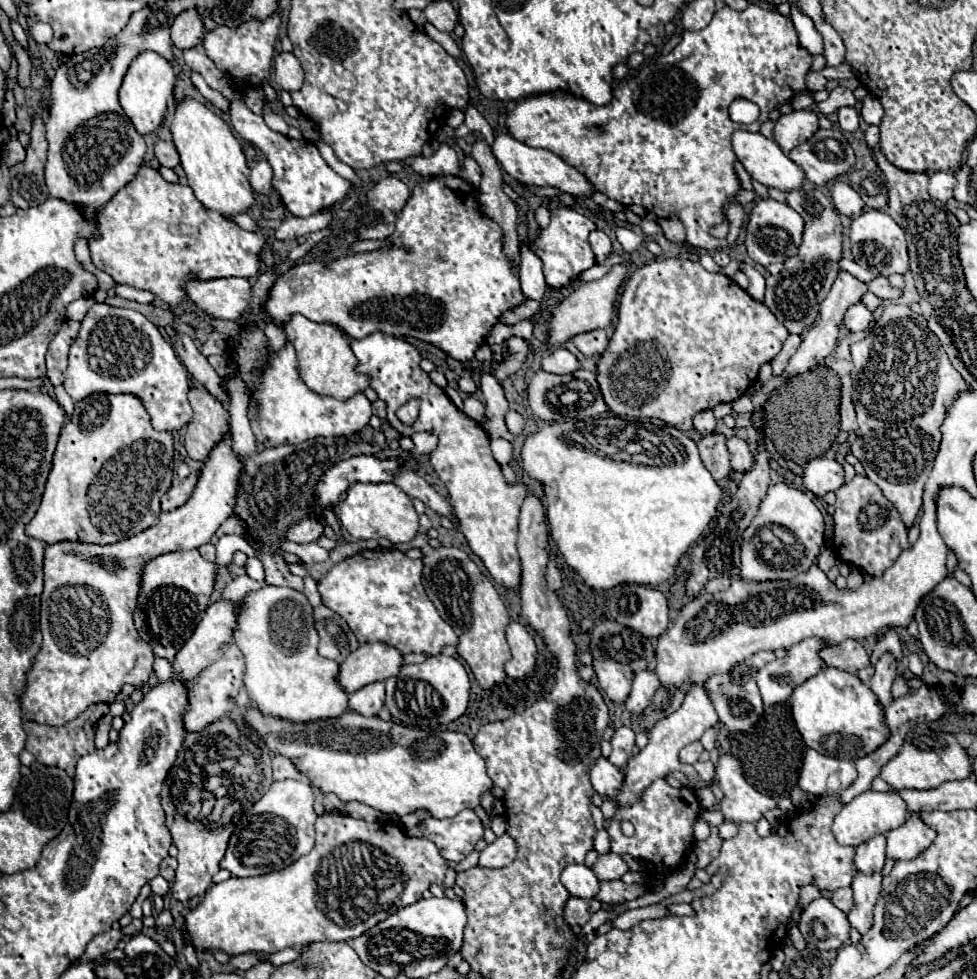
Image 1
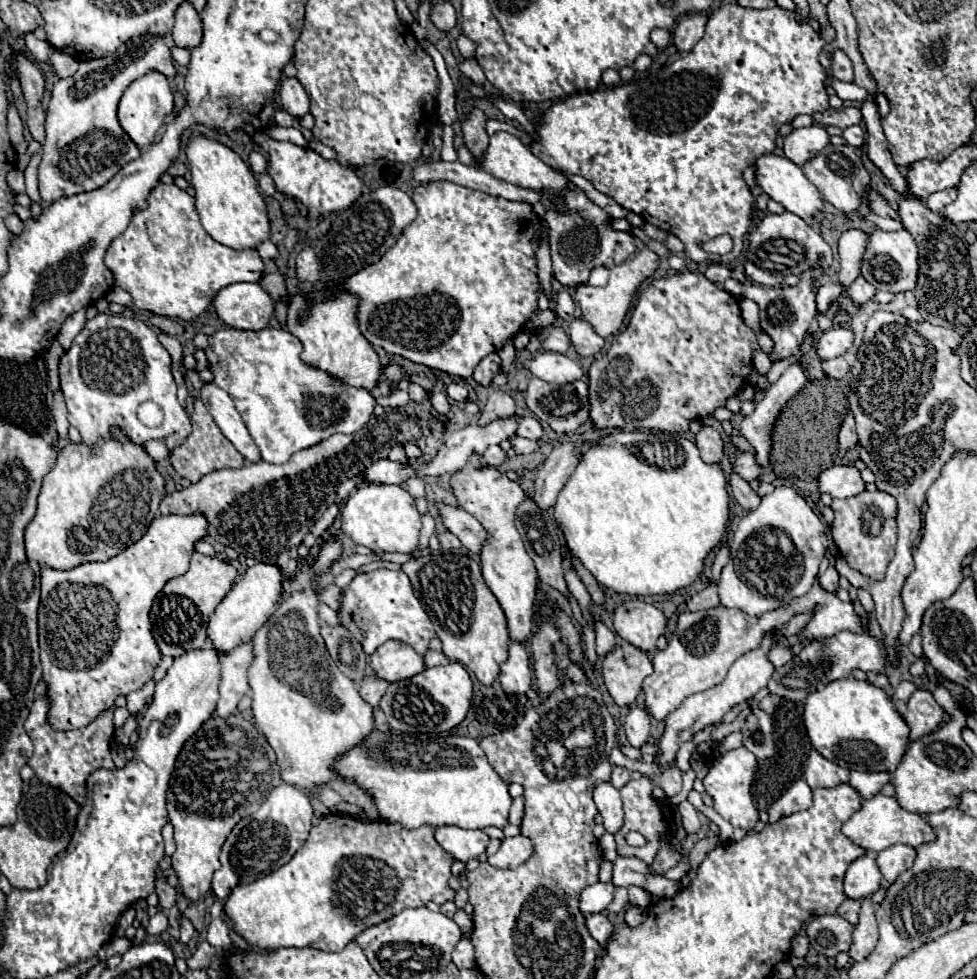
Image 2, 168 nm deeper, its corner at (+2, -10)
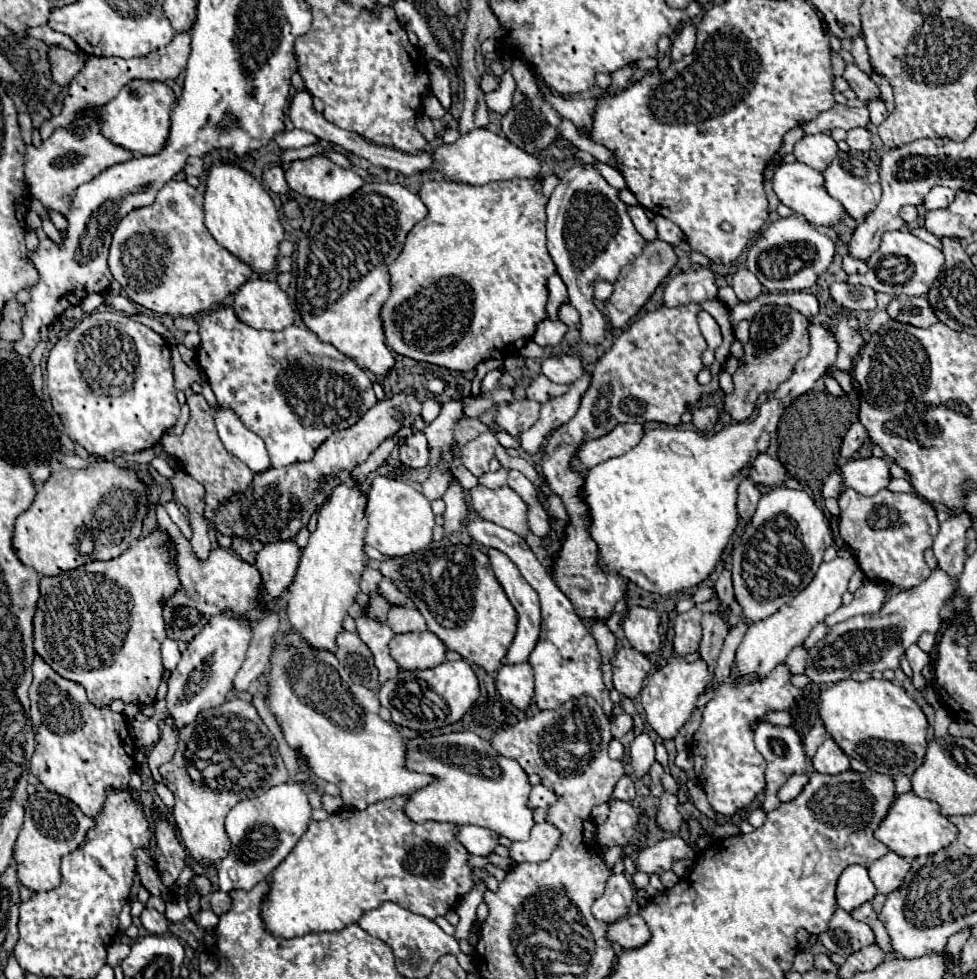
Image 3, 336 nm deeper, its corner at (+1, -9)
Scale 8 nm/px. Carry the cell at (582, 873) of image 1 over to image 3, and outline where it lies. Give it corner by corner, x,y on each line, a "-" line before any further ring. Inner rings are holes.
611,875
607,879
605,891
599,899
593,903
593,915
595,919
603,923
613,923
615,919
627,915
629,905
633,901
633,885
629,885
625,875

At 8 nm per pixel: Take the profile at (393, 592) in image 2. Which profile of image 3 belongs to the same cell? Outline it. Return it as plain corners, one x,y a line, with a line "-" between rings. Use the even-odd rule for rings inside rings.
383,577
383,579
381,579
381,583
379,583
379,595
381,595
389,605
407,607
407,609
417,609
415,603
413,603
405,593
401,593
389,577

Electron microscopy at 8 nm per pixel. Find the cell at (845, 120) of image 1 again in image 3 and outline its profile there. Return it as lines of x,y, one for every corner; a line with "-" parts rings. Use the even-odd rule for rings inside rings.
857,127
857,129
847,131
847,139
845,141
847,141
849,149
853,149
853,151
869,151
869,147
871,147
871,133
867,129

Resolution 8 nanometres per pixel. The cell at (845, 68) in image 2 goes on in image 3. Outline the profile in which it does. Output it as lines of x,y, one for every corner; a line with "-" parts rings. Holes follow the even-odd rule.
853,63
845,65
845,73
843,73
843,79
849,83
849,87
857,93
857,97
861,101
867,101
867,99
875,99
879,97
879,89
877,85
859,71
859,67
855,67

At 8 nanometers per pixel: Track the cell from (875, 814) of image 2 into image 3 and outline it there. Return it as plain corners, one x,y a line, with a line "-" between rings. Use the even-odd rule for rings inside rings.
903,793
903,795
895,797
885,819
879,823
879,827
875,829
873,835
881,843
885,843
891,851
895,851
897,855
903,855
907,859
915,859
919,855
931,855
935,851
947,847
955,839
957,831
955,831
955,825
949,823
947,817
939,815
935,803
921,799
913,793

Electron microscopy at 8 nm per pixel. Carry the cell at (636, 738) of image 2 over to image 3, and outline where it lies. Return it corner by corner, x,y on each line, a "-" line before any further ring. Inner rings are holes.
641,731
639,735
635,735
629,747
629,755
637,777
643,777
643,773
647,773
649,767
655,763
655,743
647,735
647,731

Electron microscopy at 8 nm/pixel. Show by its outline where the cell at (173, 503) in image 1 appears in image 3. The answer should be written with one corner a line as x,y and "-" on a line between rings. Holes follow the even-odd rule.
399,393
391,399
385,399
381,403
375,403
353,427
333,433
325,443
321,443
313,455
311,461
293,463
281,469
267,469
253,475
251,485
243,493
235,493
229,501
219,503
215,509
215,517
207,519
205,513
205,489
201,483
191,479
189,475
177,473
173,483
175,499
187,509
189,523
193,527
193,551
199,555
199,559
207,559
211,543
209,543
209,531
217,531
227,537
243,537
253,541
259,541
263,545
295,539
299,529
305,527
311,519
311,515
329,501
333,489
341,483
345,483
351,475
351,471
365,463
369,455
389,437
399,433
401,427
411,427
415,419
421,415
421,403
417,401
415,393
405,395

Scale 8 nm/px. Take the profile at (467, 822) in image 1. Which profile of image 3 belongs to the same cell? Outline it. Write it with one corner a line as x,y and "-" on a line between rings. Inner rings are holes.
461,825
457,829
457,841
471,853
471,855
491,855
495,845
497,845
495,831
485,829
485,827
475,827
475,825

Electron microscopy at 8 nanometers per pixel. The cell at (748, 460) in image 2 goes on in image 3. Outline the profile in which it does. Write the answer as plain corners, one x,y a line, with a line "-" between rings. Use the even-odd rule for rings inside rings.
761,453
761,455
751,463
749,477
751,477
757,485
775,487
775,485
781,485
781,483
787,479
787,473
783,471
783,465
781,465
777,459
769,457
767,453

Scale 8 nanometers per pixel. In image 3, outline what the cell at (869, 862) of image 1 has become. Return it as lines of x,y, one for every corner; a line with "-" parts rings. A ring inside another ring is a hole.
851,865
839,877
837,905
851,913
855,907
863,905
865,901
871,901
875,897
875,893
877,893
877,889
875,889
873,881
869,879
867,867

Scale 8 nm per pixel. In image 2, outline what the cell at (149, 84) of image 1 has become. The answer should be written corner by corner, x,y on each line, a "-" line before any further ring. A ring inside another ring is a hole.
148,72
146,76
134,80
124,90
120,104
118,104
118,120
120,120
120,126
124,128
124,132
132,138
132,142
138,148
144,148
154,142
160,126
164,124
166,114
170,114
172,108
174,108
174,98
172,98
172,88
170,88
166,76
160,72

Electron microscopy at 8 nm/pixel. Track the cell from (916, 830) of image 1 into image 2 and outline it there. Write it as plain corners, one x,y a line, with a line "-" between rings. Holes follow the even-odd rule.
896,844
896,846
890,846
882,852
878,852
876,854
876,864
878,864
884,880
888,884
892,884
902,872
912,868
914,858
916,858
914,848
910,848
906,844

